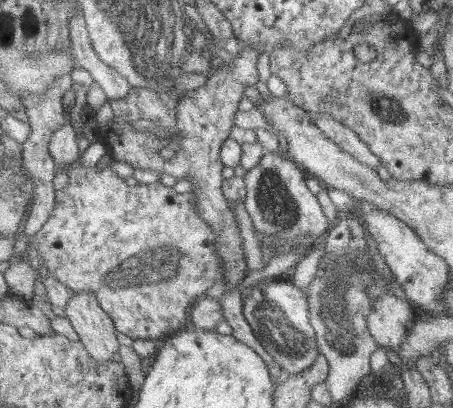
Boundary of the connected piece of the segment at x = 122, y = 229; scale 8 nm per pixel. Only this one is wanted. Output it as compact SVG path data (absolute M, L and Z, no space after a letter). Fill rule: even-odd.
M263 47L261 48L241 48L239 56L237 58L231 57L223 68L218 68L213 71L210 76L205 79L205 85L200 88L200 91L193 93L191 99L183 99L181 105L177 107L177 125L179 125L179 131L181 131L181 149L175 153L173 159L167 161L168 167L170 168L169 174L176 178L185 178L192 184L192 191L177 193L172 186L165 186L158 181L153 184L147 184L143 186L135 185L129 186L125 183L125 179L119 178L119 175L112 171L109 167L99 169L99 167L84 167L80 164L72 165L67 170L67 175L69 176L68 183L65 188L56 191L55 198L55 208L51 212L51 216L44 227L38 232L38 236L32 241L32 245L37 249L38 255L44 259L44 263L48 267L50 273L53 273L55 277L59 278L59 281L65 282L66 285L75 293L83 293L83 291L90 290L97 297L101 309L107 310L111 309L111 313L115 313L114 321L117 324L117 329L123 334L127 334L132 339L134 338L149 338L154 340L161 340L167 338L171 334L175 334L177 331L182 330L184 327L190 326L189 316L195 302L205 293L207 289L211 289L215 283L219 281L224 281L225 285L229 287L229 290L225 292L219 299L221 305L223 305L223 313L225 313L225 320L228 325L232 328L231 334L239 339L239 341L246 342L250 345L265 359L267 366L270 367L270 375L274 378L275 385L279 385L286 374L282 369L282 366L278 363L278 360L273 354L269 352L269 348L263 343L263 341L258 338L252 325L249 323L245 313L243 304L243 289L241 283L245 281L247 277L247 261L245 260L245 251L243 251L243 237L241 237L241 231L235 220L233 210L230 208L228 203L228 198L234 203L242 202L246 205L246 199L248 194L247 182L244 176L238 177L233 176L231 178L223 179L223 166L221 151L225 141L229 138L229 133L231 133L231 127L233 127L233 116L235 112L239 109L239 101L245 97L245 89L251 87L251 85L257 86L259 82L259 73L257 73L257 61L259 61L259 55L264 52ZM115 279L118 281L123 281L123 284L119 284L119 288L115 288Z

